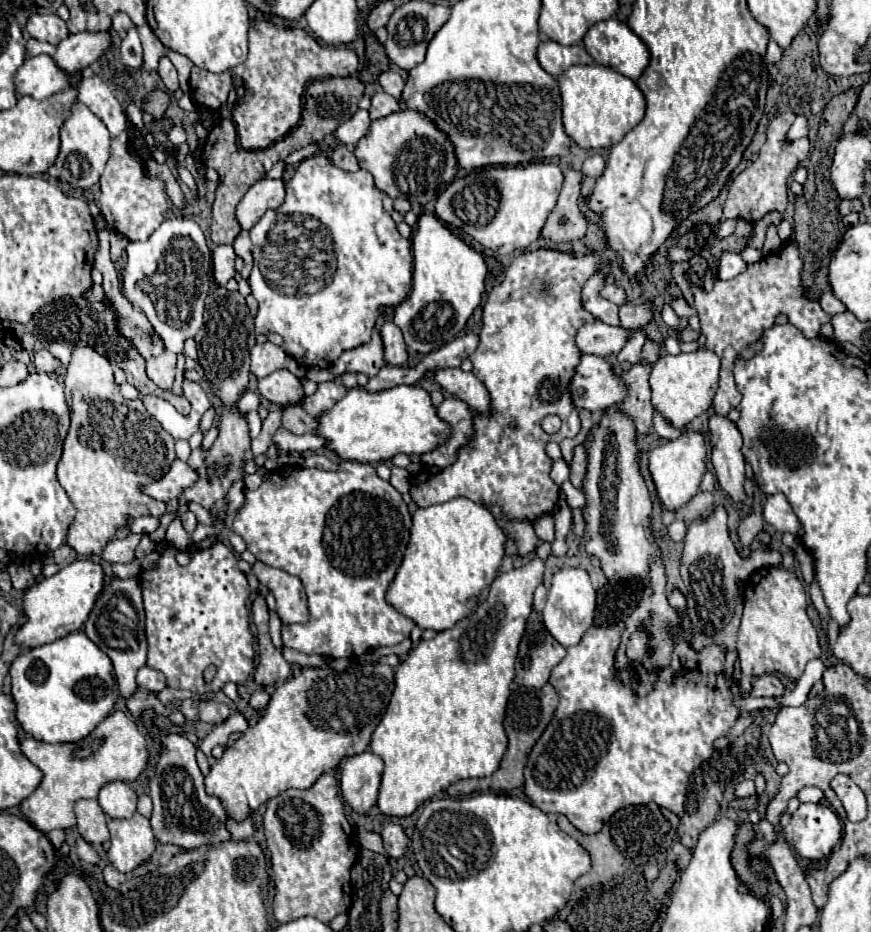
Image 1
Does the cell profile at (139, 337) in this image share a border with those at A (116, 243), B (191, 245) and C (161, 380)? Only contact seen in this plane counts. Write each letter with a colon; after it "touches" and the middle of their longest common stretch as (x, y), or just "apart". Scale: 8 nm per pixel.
A: touches (109, 248)
B: touches (136, 305)
C: touches (156, 355)

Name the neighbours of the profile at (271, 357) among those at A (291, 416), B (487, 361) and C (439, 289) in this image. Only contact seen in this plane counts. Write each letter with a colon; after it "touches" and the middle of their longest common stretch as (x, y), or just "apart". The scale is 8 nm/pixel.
A: apart
B: apart
C: apart

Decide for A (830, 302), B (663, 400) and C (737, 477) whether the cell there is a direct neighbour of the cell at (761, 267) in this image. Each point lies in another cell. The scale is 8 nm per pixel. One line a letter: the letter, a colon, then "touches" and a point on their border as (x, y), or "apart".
A: touches (822, 308)
B: touches (718, 373)
C: touches (719, 413)

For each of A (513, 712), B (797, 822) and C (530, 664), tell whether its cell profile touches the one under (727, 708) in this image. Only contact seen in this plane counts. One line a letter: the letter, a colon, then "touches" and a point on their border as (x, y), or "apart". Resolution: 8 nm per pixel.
A: touches (542, 732)
B: apart
C: touches (556, 664)

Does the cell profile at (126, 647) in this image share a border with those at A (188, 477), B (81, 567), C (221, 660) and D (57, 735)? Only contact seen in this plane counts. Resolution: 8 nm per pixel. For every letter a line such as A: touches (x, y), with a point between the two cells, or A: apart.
A: apart
B: touches (93, 606)
C: touches (144, 620)
D: touches (107, 656)

